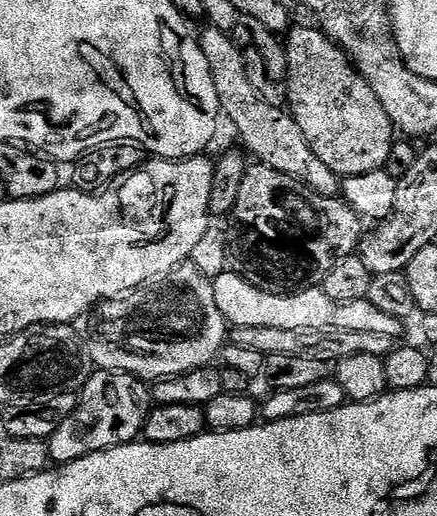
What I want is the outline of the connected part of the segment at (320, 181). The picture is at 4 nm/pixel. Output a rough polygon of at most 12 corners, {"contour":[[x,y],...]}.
{"contour":[[229,33],[198,36],[220,111],[243,147],[318,194],[341,177],[283,107],[250,86]]}

